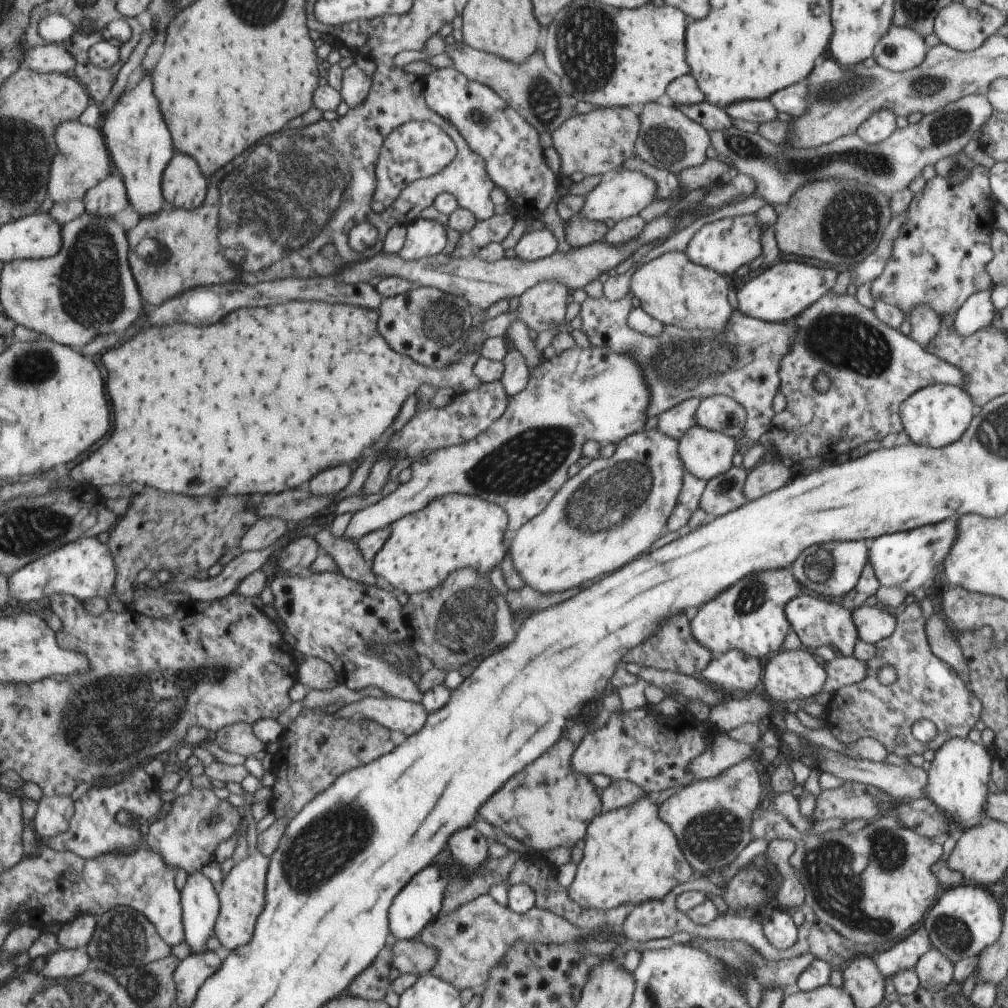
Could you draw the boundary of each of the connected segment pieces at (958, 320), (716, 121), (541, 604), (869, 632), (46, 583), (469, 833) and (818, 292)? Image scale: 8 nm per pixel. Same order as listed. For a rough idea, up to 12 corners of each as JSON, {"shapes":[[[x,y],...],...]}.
{"shapes":[[[992,290],[976,292],[954,317],[966,338],[990,326],[997,309]],[[706,100],[672,104],[706,130],[732,126],[729,113]],[[602,574],[566,592],[537,593],[532,586],[509,590],[505,596],[517,618],[520,610],[554,606],[610,574]],[[852,611],[860,640],[875,644],[895,629],[895,612]],[[78,538],[11,575],[12,598],[117,596],[116,560]],[[476,827],[454,834],[450,854],[476,869],[488,857],[488,839]],[[777,262],[737,290],[739,311],[795,319],[836,284],[836,272]]]}

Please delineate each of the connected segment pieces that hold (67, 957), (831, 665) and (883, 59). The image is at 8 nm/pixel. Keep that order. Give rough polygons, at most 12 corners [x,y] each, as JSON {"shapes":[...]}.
{"shapes":[[[87,949],[46,959],[46,978],[76,978],[93,968]],[[854,655],[826,663],[824,687],[838,692],[866,678],[867,664]],[[890,26],[873,58],[889,71],[925,61],[928,48],[912,26]]]}

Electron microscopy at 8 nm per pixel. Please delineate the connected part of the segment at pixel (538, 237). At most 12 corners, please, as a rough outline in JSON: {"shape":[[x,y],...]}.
{"shape":[[544,228],[525,232],[516,256],[532,262],[552,256],[558,247]]}

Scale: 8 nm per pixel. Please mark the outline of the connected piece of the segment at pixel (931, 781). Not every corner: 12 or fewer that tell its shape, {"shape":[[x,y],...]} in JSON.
{"shape":[[969,738],[935,751],[930,798],[963,831],[986,816],[990,756]]}

